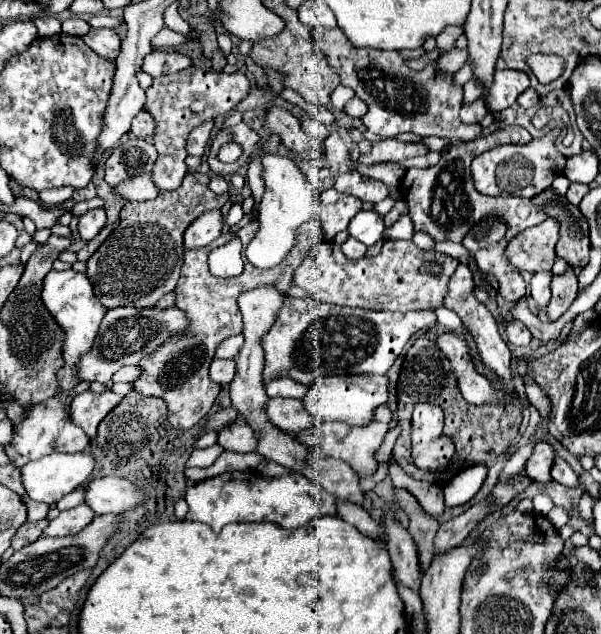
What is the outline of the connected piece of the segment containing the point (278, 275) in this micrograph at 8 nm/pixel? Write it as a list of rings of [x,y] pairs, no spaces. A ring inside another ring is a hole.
[[[253,220],[247,226],[243,226],[237,234],[221,234],[215,242],[211,242],[209,246],[203,248],[193,248],[185,252],[185,262],[181,268],[181,278],[177,282],[177,306],[181,310],[187,312],[187,318],[191,320],[189,332],[187,336],[175,336],[169,338],[169,342],[165,342],[163,346],[159,346],[159,350],[155,354],[149,354],[147,358],[143,358],[143,362],[139,362],[139,366],[143,368],[143,376],[141,380],[137,380],[135,384],[113,384],[113,390],[121,396],[125,396],[127,392],[135,390],[139,394],[145,396],[159,396],[167,402],[169,406],[169,422],[175,428],[193,428],[211,408],[211,404],[215,402],[215,396],[219,394],[221,386],[211,382],[209,378],[209,364],[213,360],[215,348],[219,342],[223,342],[229,336],[237,336],[243,332],[243,324],[241,324],[241,312],[237,306],[237,298],[239,294],[253,290],[257,286],[263,284],[275,284],[279,290],[287,292],[289,286],[293,284],[293,272],[295,268],[303,262],[303,258],[307,256],[307,252],[311,250],[313,242],[323,240],[323,230],[321,224],[317,220],[309,220],[305,224],[299,226],[299,234],[297,234],[297,244],[293,246],[293,250],[285,256],[285,260],[269,270],[259,270],[255,266],[251,266],[251,262],[247,262],[245,249],[251,242],[251,238],[255,238],[255,234],[259,232],[259,222]],[[233,238],[239,238],[242,242],[243,251],[242,259],[244,262],[243,274],[235,276],[235,278],[215,278],[209,272],[209,264],[207,264],[207,256],[213,248],[223,246],[227,242],[231,242]]]

